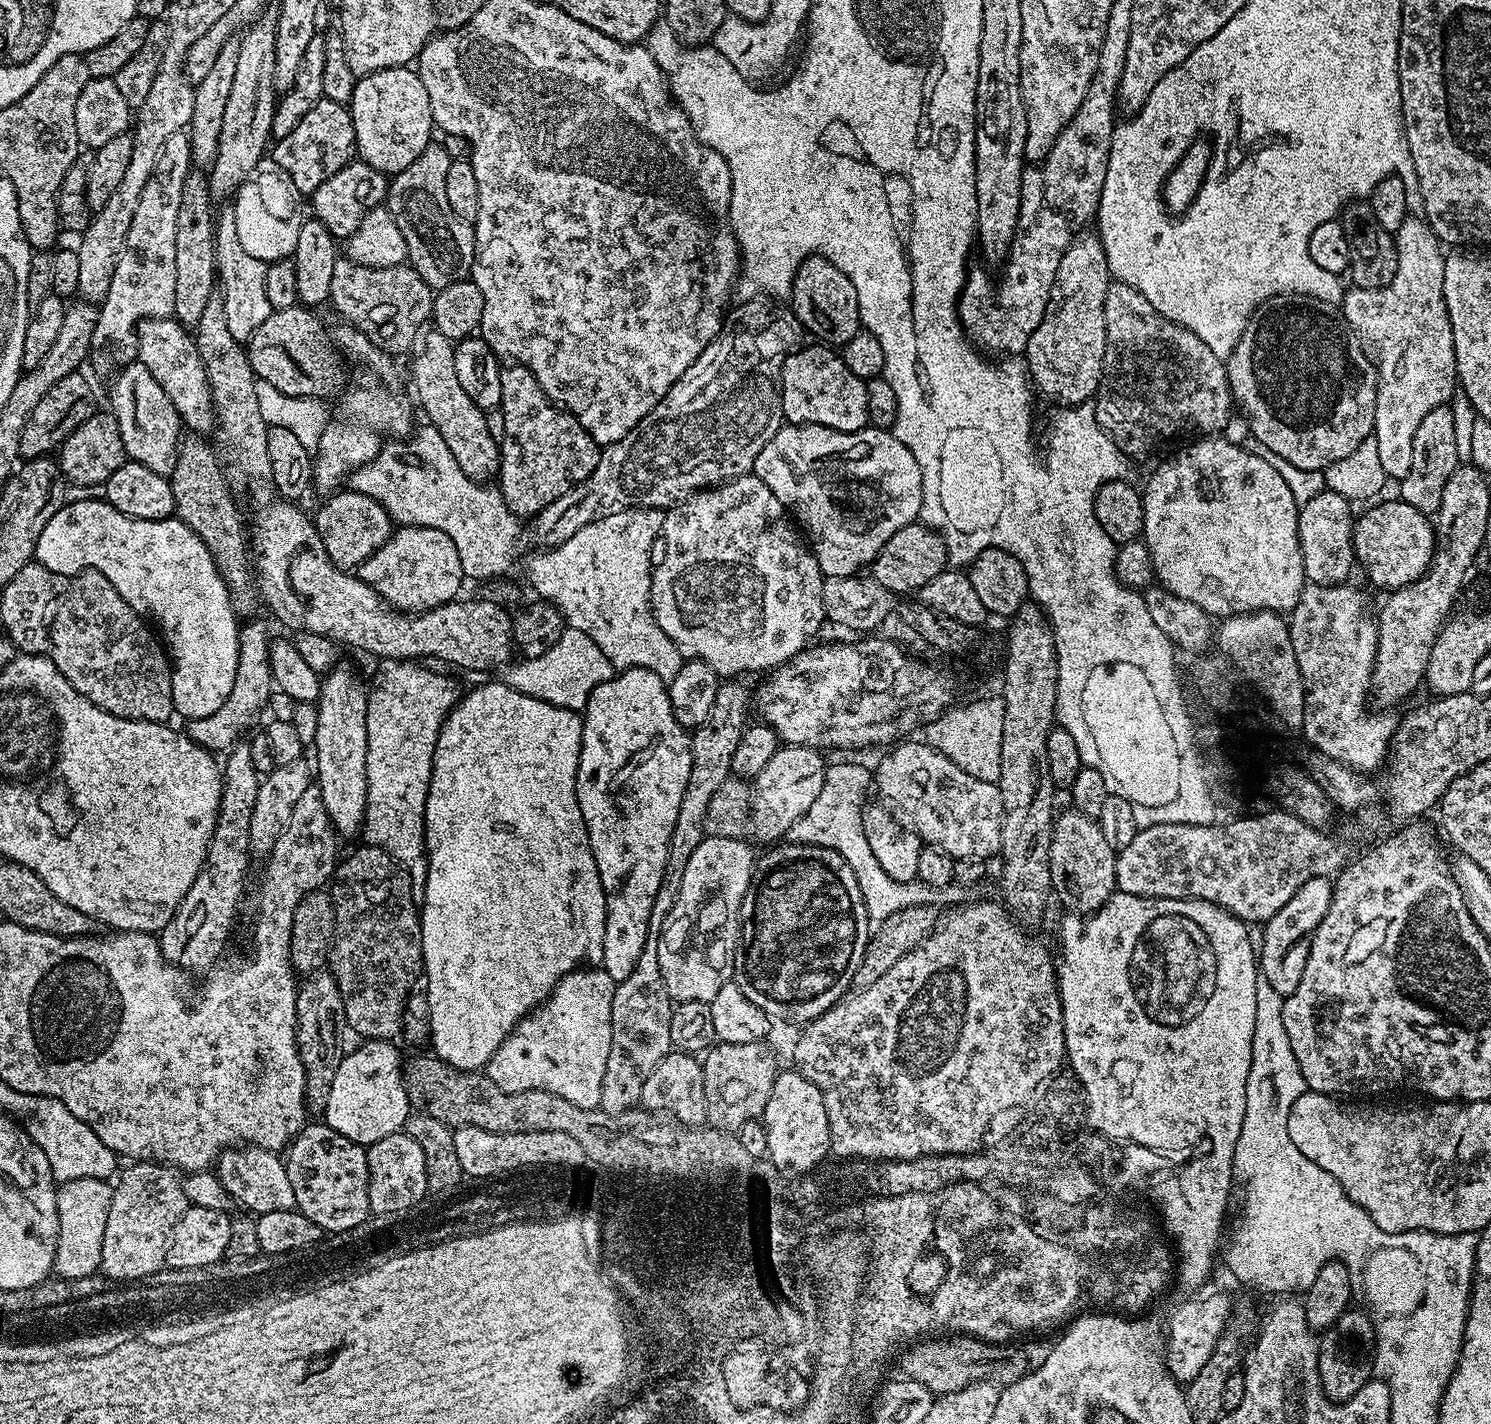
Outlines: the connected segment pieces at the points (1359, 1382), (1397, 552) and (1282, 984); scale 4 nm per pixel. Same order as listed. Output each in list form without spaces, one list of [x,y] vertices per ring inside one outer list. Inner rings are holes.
[[[1349,1307],[1319,1337],[1318,1372],[1322,1378],[1322,1390],[1331,1400],[1341,1401],[1354,1398],[1362,1386],[1374,1376],[1376,1363],[1376,1327],[1371,1315],[1363,1307]]]
[[[1399,498],[1388,500],[1385,504],[1376,502],[1369,512],[1359,513],[1352,530],[1352,548],[1356,551],[1356,564],[1364,567],[1364,572],[1383,590],[1395,590],[1413,584],[1424,575],[1432,565],[1432,553],[1436,551],[1436,533],[1434,524],[1425,513],[1414,510],[1406,501]]]
[[[1326,876],[1310,878],[1310,882],[1305,882],[1298,886],[1298,890],[1294,890],[1294,898],[1290,898],[1290,902],[1286,902],[1286,906],[1282,906],[1282,910],[1278,910],[1274,918],[1264,921],[1262,925],[1264,933],[1261,934],[1260,940],[1258,936],[1258,972],[1262,979],[1270,982],[1270,986],[1279,996],[1294,994],[1294,990],[1298,990],[1298,982],[1302,982],[1302,970],[1306,970],[1306,958],[1312,936],[1318,930],[1322,918],[1326,918],[1326,910],[1330,910],[1332,885],[1333,881]]]

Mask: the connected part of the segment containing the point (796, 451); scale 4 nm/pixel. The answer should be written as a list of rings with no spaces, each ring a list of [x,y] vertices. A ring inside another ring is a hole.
[[[785,423],[762,446],[762,454],[758,454],[752,472],[770,486],[774,498],[782,502],[791,519],[802,529],[825,577],[854,576],[867,569],[898,530],[917,523],[922,506],[922,470],[918,470],[914,454],[891,431],[882,428],[869,426],[857,432],[839,432],[817,424]]]

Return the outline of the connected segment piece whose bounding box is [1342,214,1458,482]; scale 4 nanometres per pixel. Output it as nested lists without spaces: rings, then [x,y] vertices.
[[[1411,214],[1394,233],[1394,239],[1398,254],[1398,270],[1394,274],[1394,282],[1384,288],[1349,287],[1343,298],[1342,319],[1374,353],[1376,409],[1372,436],[1378,446],[1378,458],[1382,461],[1385,477],[1389,481],[1399,482],[1406,478],[1406,474],[1410,474],[1410,465],[1414,458],[1414,434],[1422,423],[1422,418],[1426,418],[1430,410],[1445,407],[1449,403],[1448,399],[1454,394],[1457,395],[1458,381],[1454,338],[1444,301],[1445,253],[1432,233],[1428,221]]]

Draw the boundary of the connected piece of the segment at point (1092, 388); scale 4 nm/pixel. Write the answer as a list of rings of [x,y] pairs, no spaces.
[[[1077,235],[1058,262],[1058,274],[1050,290],[1046,314],[1028,343],[1026,363],[1035,391],[1052,404],[1075,406],[1095,397],[1104,377],[1106,338],[1106,294],[1110,273],[1099,235]]]

